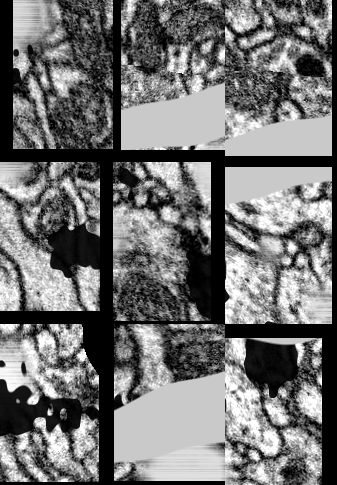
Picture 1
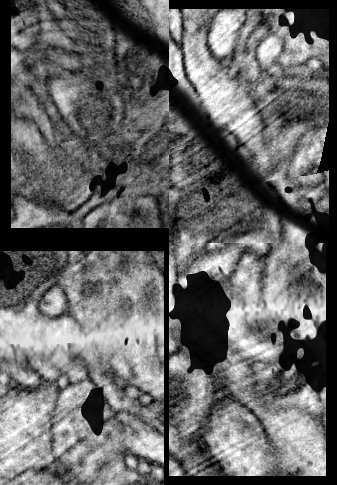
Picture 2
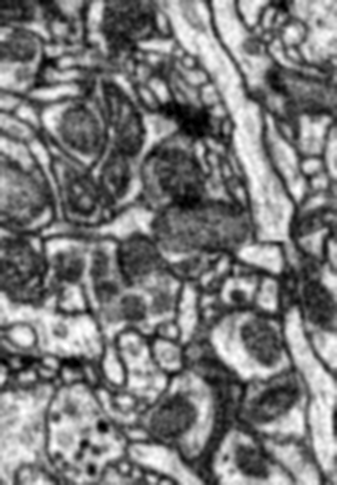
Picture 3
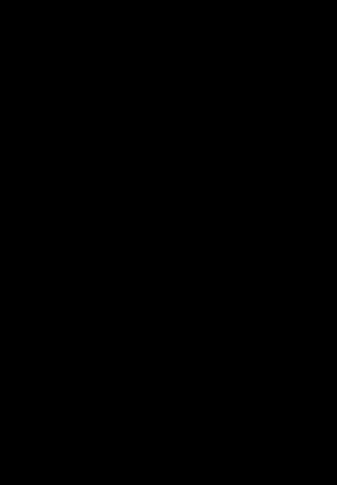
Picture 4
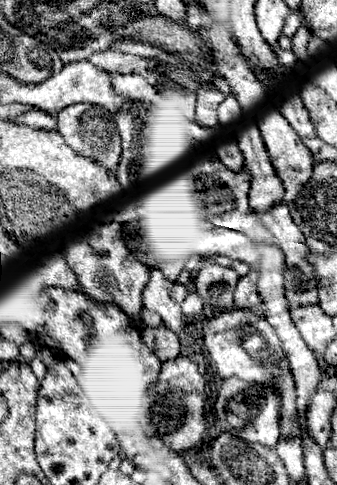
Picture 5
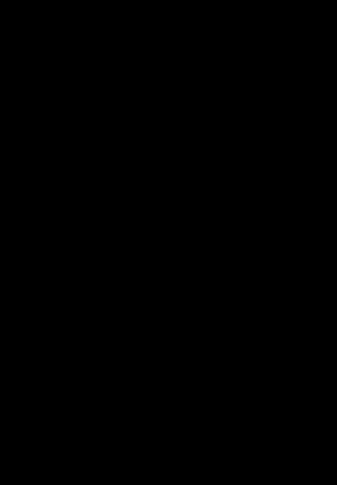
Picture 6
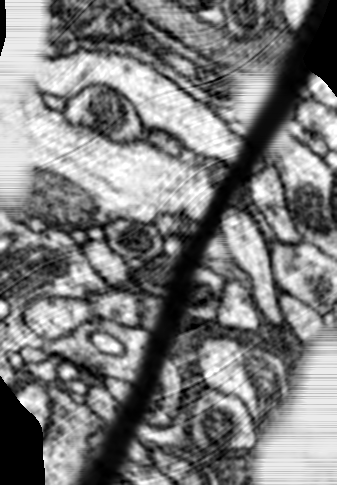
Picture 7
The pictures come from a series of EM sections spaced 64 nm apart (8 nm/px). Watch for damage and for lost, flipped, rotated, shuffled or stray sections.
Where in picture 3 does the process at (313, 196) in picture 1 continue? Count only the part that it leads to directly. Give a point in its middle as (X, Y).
(72, 300)

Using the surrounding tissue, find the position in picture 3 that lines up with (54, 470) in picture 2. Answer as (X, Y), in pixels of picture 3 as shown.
(50, 467)

